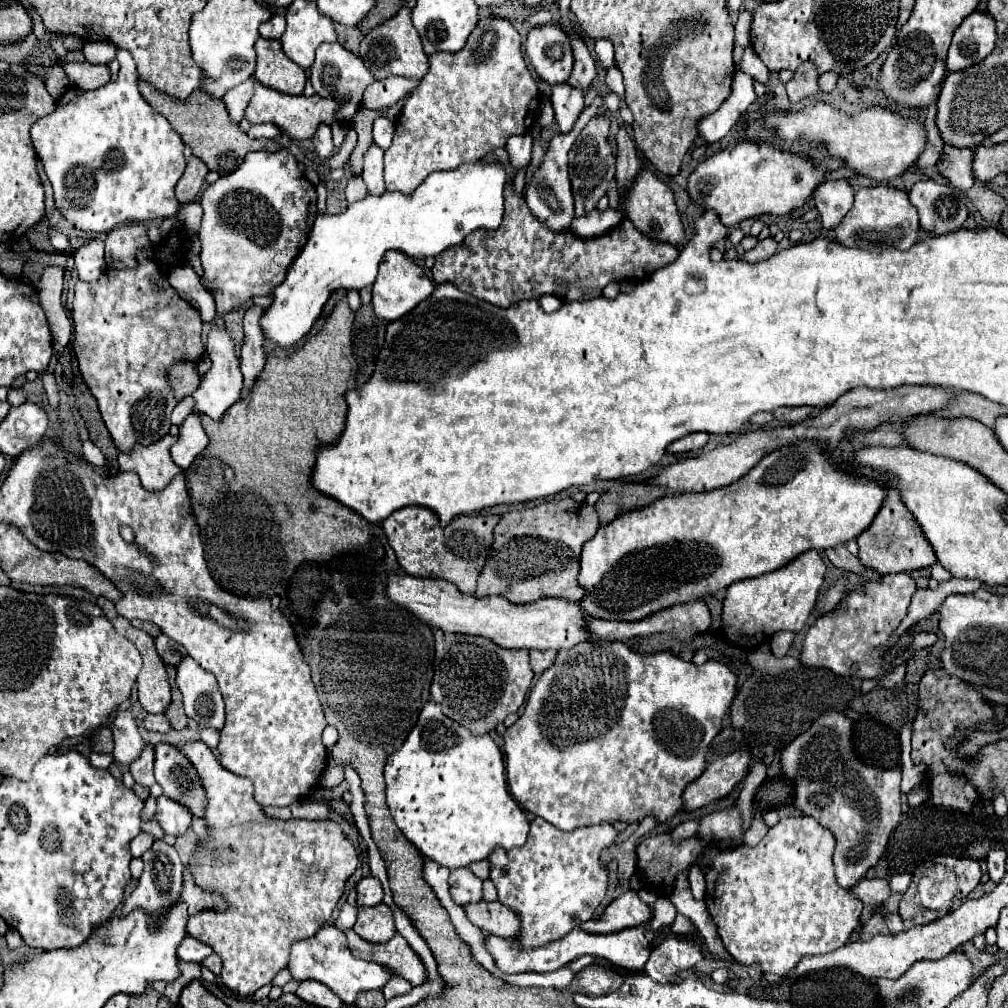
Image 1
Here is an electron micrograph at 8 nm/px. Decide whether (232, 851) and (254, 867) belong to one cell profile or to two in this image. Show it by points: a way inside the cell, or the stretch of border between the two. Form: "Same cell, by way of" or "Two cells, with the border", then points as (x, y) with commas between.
Same cell, by way of (241, 860)

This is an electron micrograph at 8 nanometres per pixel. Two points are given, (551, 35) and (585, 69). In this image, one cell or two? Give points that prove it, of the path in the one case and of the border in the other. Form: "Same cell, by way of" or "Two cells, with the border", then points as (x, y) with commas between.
Two cells, with the border (555, 22), (557, 24), (557, 27), (560, 27), (567, 34), (572, 49), (574, 65), (570, 77), (569, 79), (567, 79), (567, 82)

